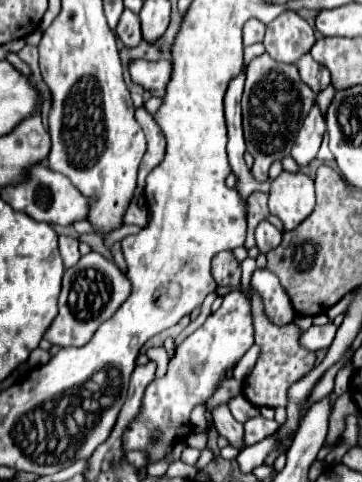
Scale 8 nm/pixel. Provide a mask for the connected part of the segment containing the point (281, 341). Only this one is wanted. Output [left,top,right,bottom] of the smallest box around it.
[243,291,315,407]

